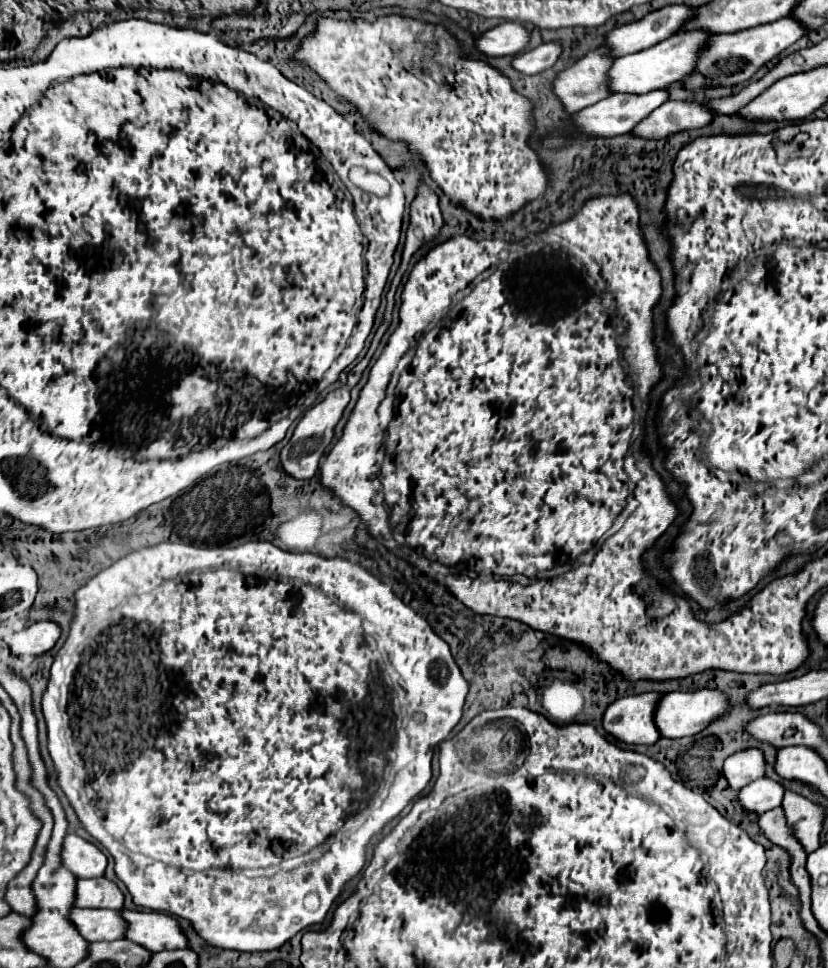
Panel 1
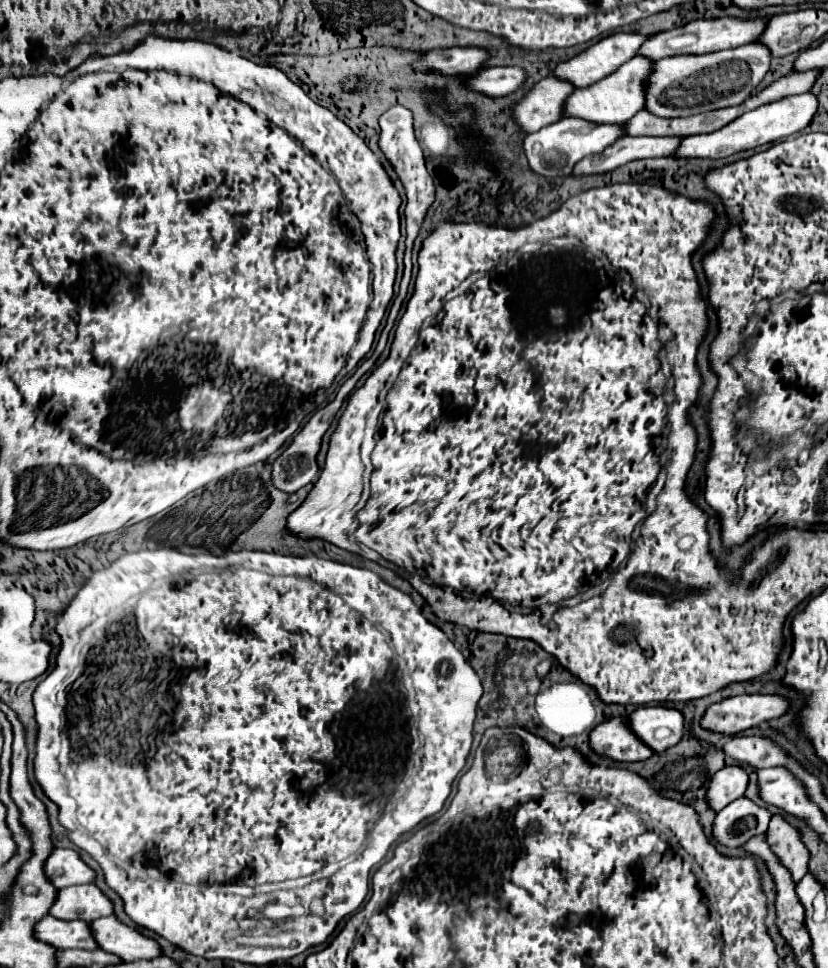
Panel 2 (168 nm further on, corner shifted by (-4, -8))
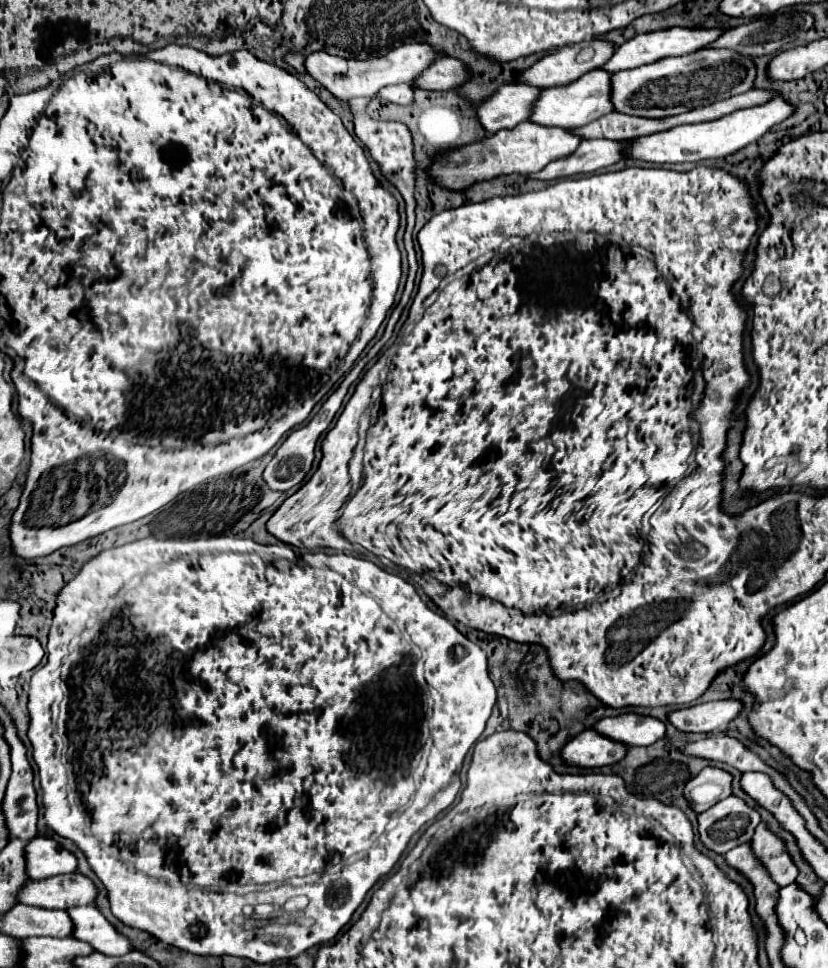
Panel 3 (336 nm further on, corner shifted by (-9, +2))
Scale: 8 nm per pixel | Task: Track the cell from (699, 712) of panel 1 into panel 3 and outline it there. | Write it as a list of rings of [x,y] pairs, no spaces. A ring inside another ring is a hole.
[[[625,712],[611,718],[601,718],[593,726],[599,734],[619,740],[627,746],[651,746],[665,738],[665,722],[655,716],[641,716],[635,712]]]

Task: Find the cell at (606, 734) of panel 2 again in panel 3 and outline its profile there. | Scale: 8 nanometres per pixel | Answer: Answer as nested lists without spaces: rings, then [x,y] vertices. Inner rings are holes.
[[[587,728],[567,742],[561,756],[565,758],[567,764],[597,768],[623,760],[627,752],[629,752],[627,744],[619,744],[617,740],[607,740],[607,736],[595,732],[593,728]]]

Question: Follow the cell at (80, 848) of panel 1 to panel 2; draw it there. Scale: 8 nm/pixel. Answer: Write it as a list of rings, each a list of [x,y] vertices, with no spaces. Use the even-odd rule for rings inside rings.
[[[54,848],[44,862],[44,872],[50,884],[58,890],[74,884],[94,882],[94,872],[70,848]]]

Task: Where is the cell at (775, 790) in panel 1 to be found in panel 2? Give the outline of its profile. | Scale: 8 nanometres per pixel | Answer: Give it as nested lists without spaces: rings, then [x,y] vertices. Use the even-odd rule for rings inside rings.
[[[738,798],[722,808],[712,822],[712,836],[726,848],[738,848],[752,836],[764,834],[770,812],[748,798]]]

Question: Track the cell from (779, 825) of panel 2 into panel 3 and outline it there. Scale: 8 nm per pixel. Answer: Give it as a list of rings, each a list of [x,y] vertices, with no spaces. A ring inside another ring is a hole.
[[[761,822],[755,828],[755,834],[751,838],[751,848],[779,886],[787,886],[795,882],[795,878],[799,876],[799,868],[789,856],[785,840],[777,836],[773,830],[769,830],[765,822]]]

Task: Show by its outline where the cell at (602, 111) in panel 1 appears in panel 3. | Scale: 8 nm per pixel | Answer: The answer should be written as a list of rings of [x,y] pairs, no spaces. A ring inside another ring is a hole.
[[[523,122],[523,124],[515,126],[513,130],[501,130],[493,136],[485,138],[479,144],[467,144],[463,148],[455,148],[455,150],[443,154],[437,160],[437,164],[431,166],[429,174],[441,186],[447,186],[451,190],[463,190],[463,188],[469,188],[477,180],[491,180],[501,174],[539,172],[551,160],[565,158],[571,152],[575,152],[575,148],[579,146],[581,140],[583,140],[581,136],[575,136],[567,128],[545,128],[543,124]]]

